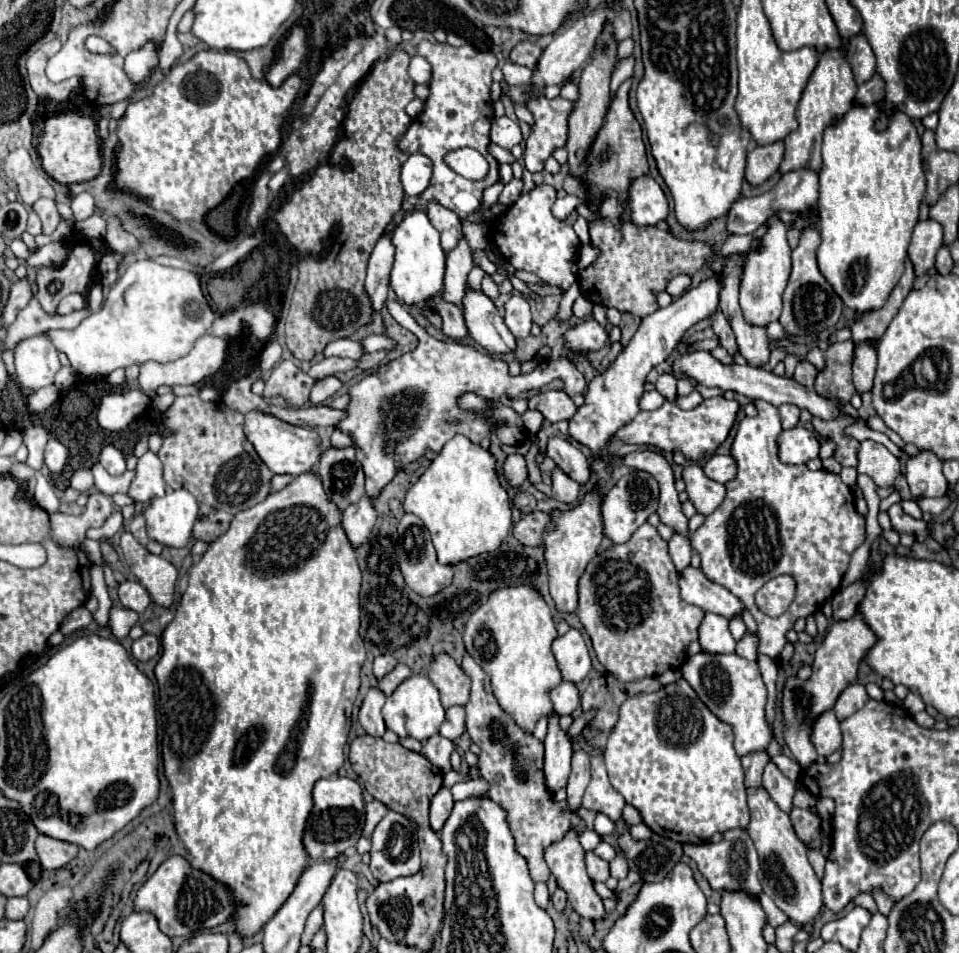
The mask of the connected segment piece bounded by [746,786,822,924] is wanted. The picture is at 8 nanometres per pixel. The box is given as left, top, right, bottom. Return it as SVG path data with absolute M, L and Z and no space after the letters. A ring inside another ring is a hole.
M746 788L748 794L748 808L750 808L750 824L748 834L754 840L754 846L760 856L762 872L758 872L758 880L762 884L762 892L768 894L776 906L796 924L808 924L812 922L822 908L822 890L820 880L816 878L808 856L806 846L796 838L794 828L790 824L790 818L786 812L770 800L770 794L766 788Z

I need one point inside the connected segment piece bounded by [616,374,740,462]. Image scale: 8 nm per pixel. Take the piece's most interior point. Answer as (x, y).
(698, 432)

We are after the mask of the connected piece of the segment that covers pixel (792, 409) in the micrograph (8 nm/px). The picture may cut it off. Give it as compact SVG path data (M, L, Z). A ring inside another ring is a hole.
M782 404L780 408L780 418L782 418L782 428L784 430L790 430L798 424L798 418L800 418L800 408L798 406L792 406L792 404Z

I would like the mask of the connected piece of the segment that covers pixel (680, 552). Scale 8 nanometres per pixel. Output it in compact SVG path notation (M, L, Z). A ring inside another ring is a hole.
M674 534L670 538L670 556L674 566L678 568L678 572L682 572L688 564L690 564L690 554L692 554L692 544L690 538L684 534Z

